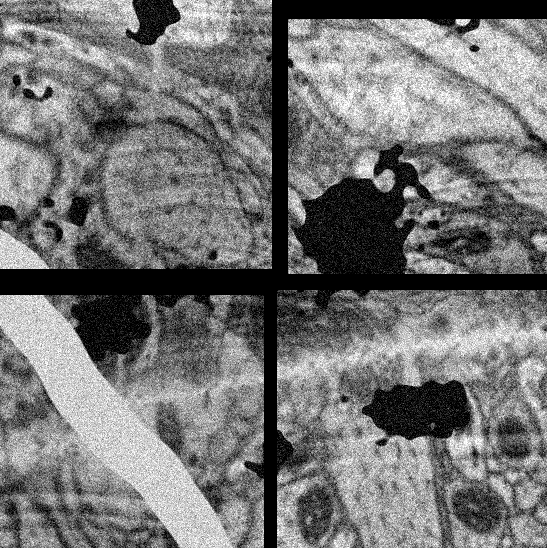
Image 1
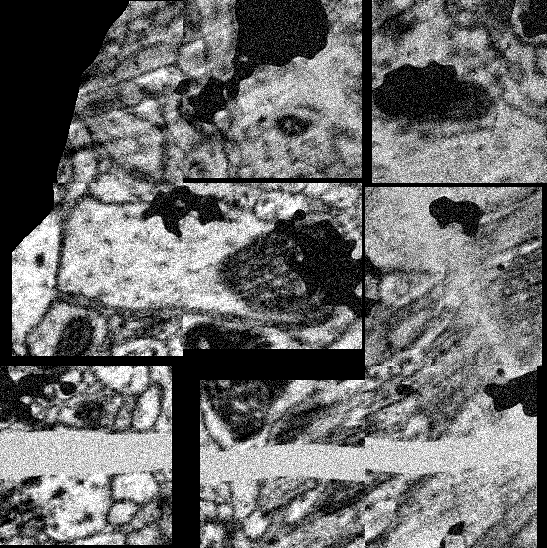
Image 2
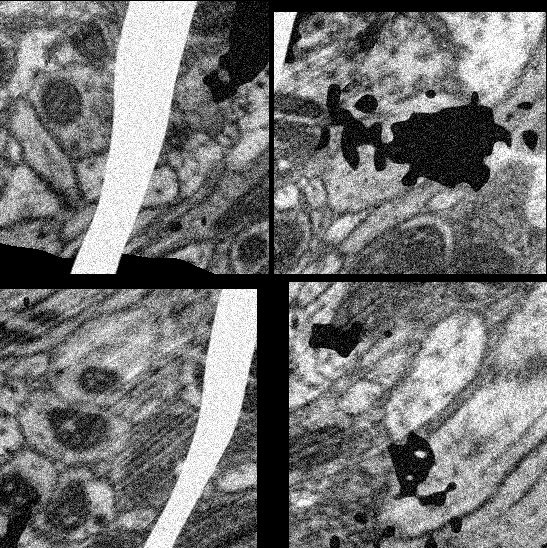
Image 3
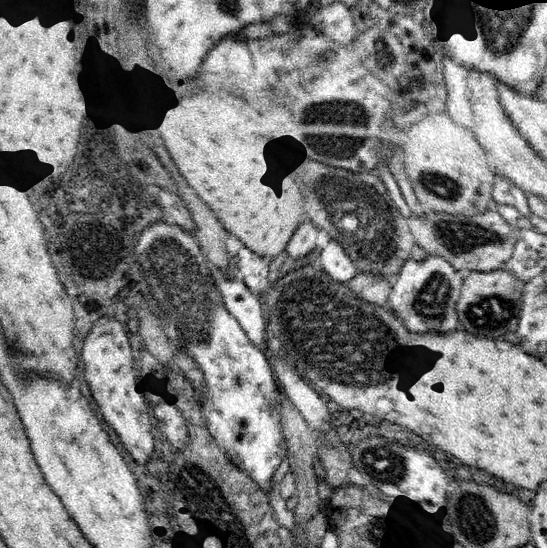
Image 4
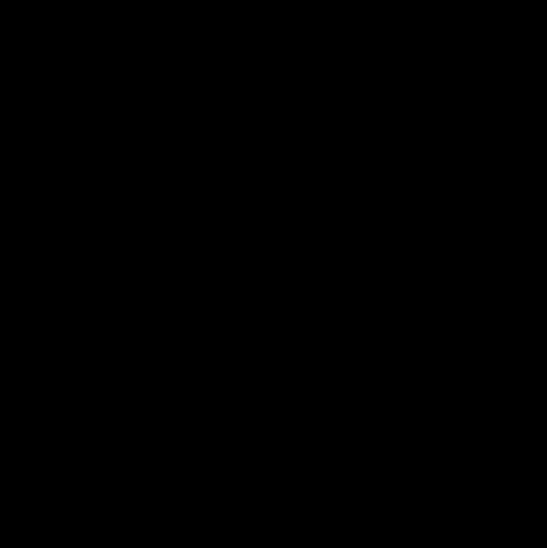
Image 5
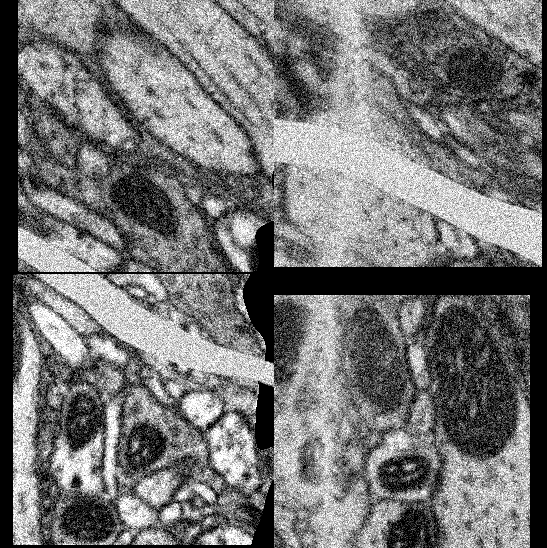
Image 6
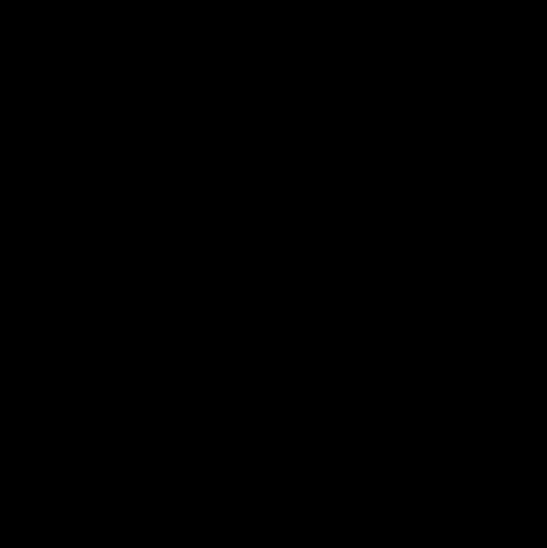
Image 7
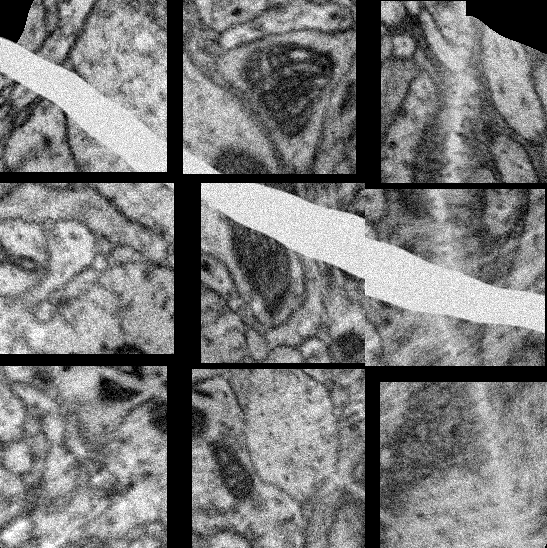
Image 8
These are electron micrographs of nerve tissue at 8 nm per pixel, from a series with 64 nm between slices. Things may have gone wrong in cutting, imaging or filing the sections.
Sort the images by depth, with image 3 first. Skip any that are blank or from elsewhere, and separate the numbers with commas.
3, 4, 6, 1, 2, 8

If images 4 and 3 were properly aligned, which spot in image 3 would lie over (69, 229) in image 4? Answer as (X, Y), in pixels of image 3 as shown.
(507, 260)

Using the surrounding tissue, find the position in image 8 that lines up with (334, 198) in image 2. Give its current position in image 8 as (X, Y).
(253, 337)

